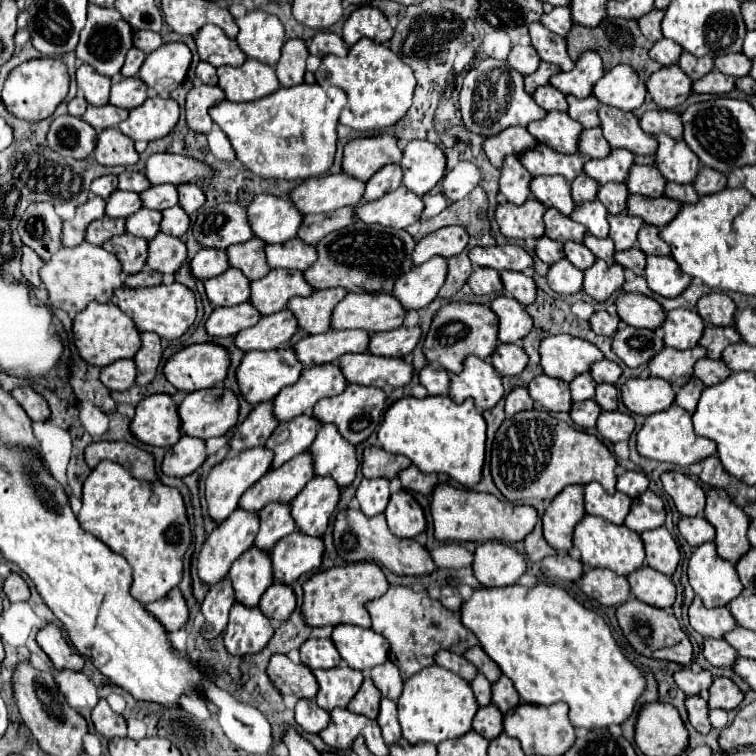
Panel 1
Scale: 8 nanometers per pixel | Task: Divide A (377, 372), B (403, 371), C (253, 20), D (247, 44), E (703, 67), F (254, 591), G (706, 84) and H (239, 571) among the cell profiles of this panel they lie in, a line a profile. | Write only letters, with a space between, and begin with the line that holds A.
A B
C D
E
F H
G

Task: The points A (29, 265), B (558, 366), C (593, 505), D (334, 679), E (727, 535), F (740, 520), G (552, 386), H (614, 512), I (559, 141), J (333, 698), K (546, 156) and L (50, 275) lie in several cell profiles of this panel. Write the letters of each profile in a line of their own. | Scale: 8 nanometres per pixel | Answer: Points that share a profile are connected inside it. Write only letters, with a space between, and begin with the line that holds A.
A
B
C H
D J
E F
G
I
K
L

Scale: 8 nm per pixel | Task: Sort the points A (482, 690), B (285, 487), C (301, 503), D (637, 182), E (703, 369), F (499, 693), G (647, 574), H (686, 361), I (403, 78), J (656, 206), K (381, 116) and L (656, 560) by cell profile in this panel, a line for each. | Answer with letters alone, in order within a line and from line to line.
A
B
C
D
E
F
G
H
I K
J
L

